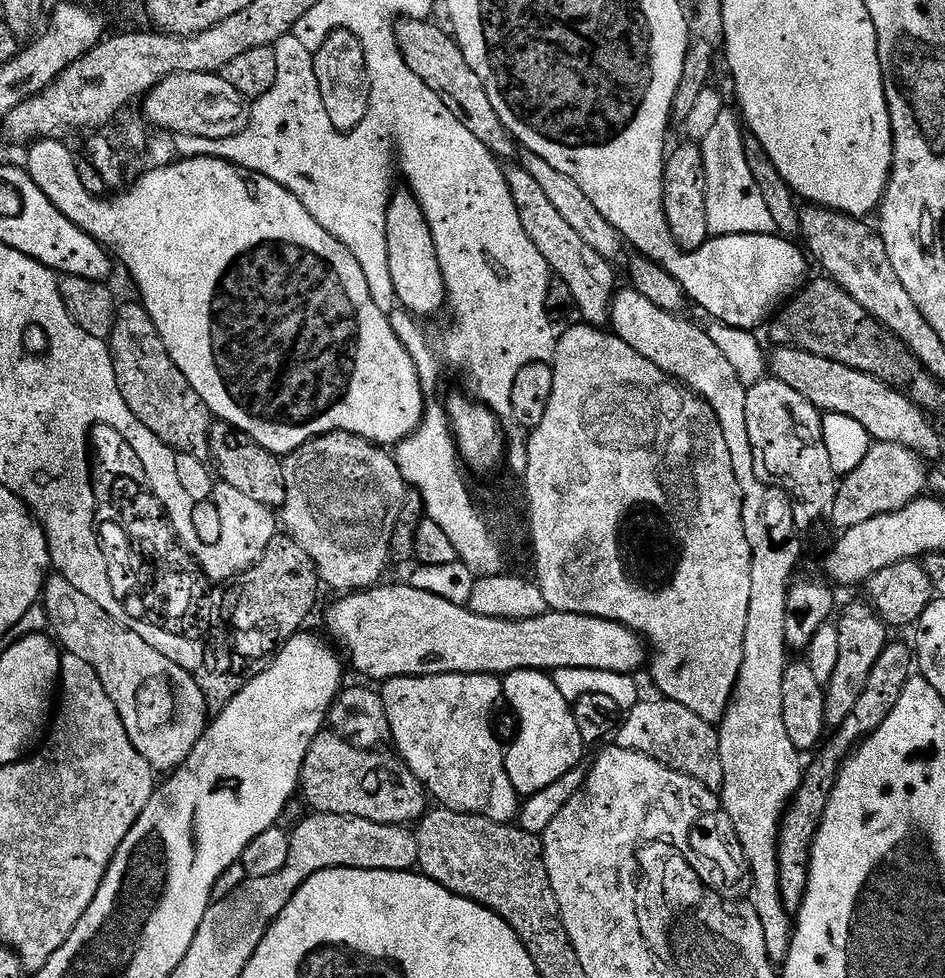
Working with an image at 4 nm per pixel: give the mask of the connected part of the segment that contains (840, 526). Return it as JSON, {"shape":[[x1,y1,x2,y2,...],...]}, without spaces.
{"shape":[[873,443,866,458,862,458,862,463,858,465,858,470,839,481,830,521,832,520,836,530,843,530,859,526,862,522,870,522,870,518,902,510,910,502,925,495,928,474,924,457,910,451,906,446]]}

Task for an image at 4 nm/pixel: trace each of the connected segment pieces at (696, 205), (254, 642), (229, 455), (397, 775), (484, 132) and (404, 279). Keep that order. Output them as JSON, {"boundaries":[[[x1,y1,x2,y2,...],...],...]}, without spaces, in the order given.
{"boundaries":[[[683,142,676,149,667,153,664,161,664,213,672,231,676,245,686,252,693,252,702,247,710,238,706,222,706,162,704,149,696,142]],[[277,534,266,546,262,558,247,571,245,583,234,595,233,601,226,606,229,612,222,619,215,621,207,637,205,658,199,661,194,675,202,694,206,698,209,713,221,712,246,687,249,680,262,674,269,666,273,656,279,652,286,641,305,627,304,619,316,608,316,595,322,589,320,575,316,572,316,563,298,546,298,542,287,534]],[[223,422,213,423,208,450,211,459,216,459,214,468,223,483,234,486,234,490,254,498,254,502,265,504,267,508,283,509,286,502,286,482,281,457,258,446,258,442,251,440,245,432,240,432,234,426]],[[331,730,318,733,314,742,310,742,310,750,306,750,306,758,300,775,299,791,304,792,304,800,313,813,329,812,339,816,366,818,379,824,402,824,412,826,429,811,430,797,427,788,406,766,399,755,391,751,356,748,352,741]],[[401,19,396,25,397,44,400,47,402,58,405,59,406,66,442,98,442,103,482,142,491,150,492,155,497,158,504,156,515,157,518,152,518,145,513,140,511,134,506,130,506,126,498,118,498,110,490,106,490,94,486,94,486,86,482,86,482,78,474,74,470,62,466,62,466,54,458,46,455,35,451,31,439,28,432,24,431,19,410,20]],[[393,191,386,214,386,250,390,262,390,282,394,282,399,307,416,318,432,316,445,307,448,294,439,268,434,238,419,199,411,191]]]}

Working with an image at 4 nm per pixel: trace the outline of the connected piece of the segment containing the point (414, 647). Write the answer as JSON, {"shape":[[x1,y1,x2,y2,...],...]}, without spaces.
{"shape":[[408,582,388,583,341,595,339,597,341,600,328,608,328,630,333,636,331,639,344,647,343,655,351,667,353,664,362,675,369,676,377,682,392,680,395,676,441,676,455,672,463,676,507,674,523,668,537,670,581,668,636,674,636,671,646,664,646,650,644,656,642,648,644,644,640,633,618,622,551,610,529,620,486,618,474,614,471,608,463,604,455,604,437,594,418,590]]}

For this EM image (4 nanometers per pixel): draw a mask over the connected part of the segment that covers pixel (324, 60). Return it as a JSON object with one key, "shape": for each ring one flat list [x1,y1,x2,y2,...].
{"shape":[[344,29,332,32,326,42,322,43,322,48,313,55,313,72,317,75,322,103,335,128,343,133,356,129,370,106,370,85,362,43]]}

